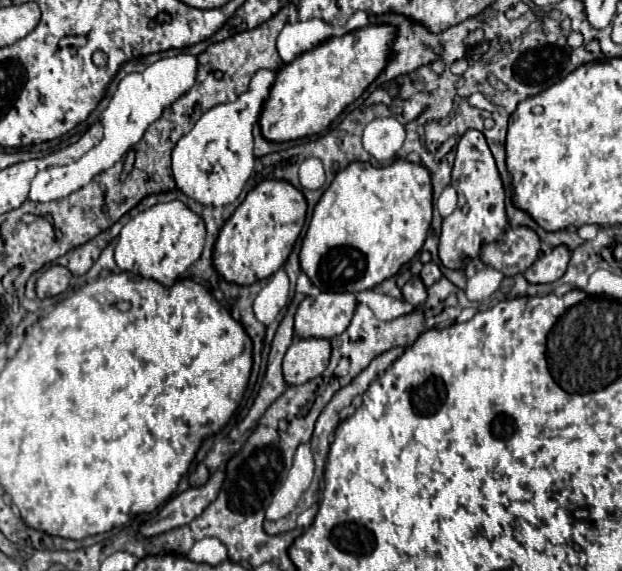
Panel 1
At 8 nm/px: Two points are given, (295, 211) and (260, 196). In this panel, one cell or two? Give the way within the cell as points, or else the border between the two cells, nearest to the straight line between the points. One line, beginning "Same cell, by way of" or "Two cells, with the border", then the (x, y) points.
Same cell, by way of (269, 205)

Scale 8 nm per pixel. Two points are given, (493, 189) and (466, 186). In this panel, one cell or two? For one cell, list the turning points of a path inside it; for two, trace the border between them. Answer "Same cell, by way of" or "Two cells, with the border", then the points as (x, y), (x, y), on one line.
Same cell, by way of (491, 187)

